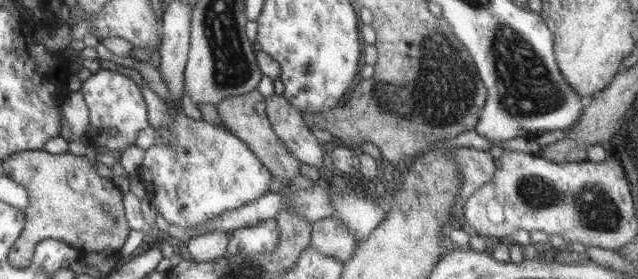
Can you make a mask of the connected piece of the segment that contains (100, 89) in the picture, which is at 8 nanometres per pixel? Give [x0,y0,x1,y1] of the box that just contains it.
[80,66,150,154]

